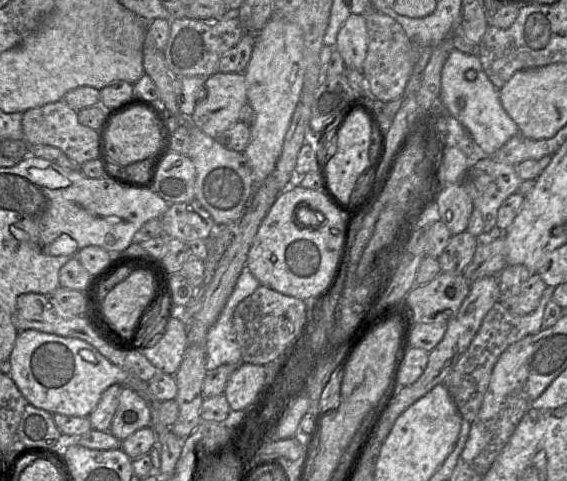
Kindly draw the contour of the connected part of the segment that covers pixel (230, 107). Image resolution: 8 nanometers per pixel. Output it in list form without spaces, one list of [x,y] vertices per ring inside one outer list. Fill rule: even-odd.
[[[216,72],[205,78],[207,96],[198,101],[190,122],[206,135],[216,138],[239,122],[241,108],[247,103],[244,73]]]

